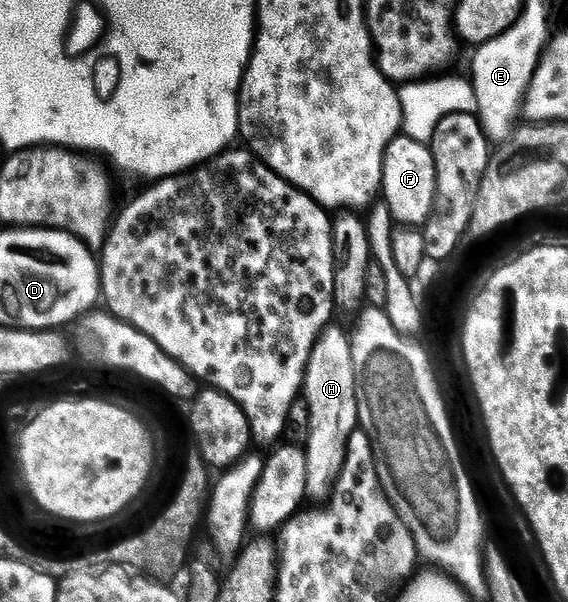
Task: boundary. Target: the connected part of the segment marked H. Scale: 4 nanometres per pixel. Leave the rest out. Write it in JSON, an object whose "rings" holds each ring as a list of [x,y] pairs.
{"rings":[[[330,326],[321,333],[305,371],[303,399],[309,407],[309,438],[303,447],[307,458],[306,497],[310,501],[328,501],[341,478],[349,453],[349,440],[358,431],[357,391],[352,346],[347,332]]]}

